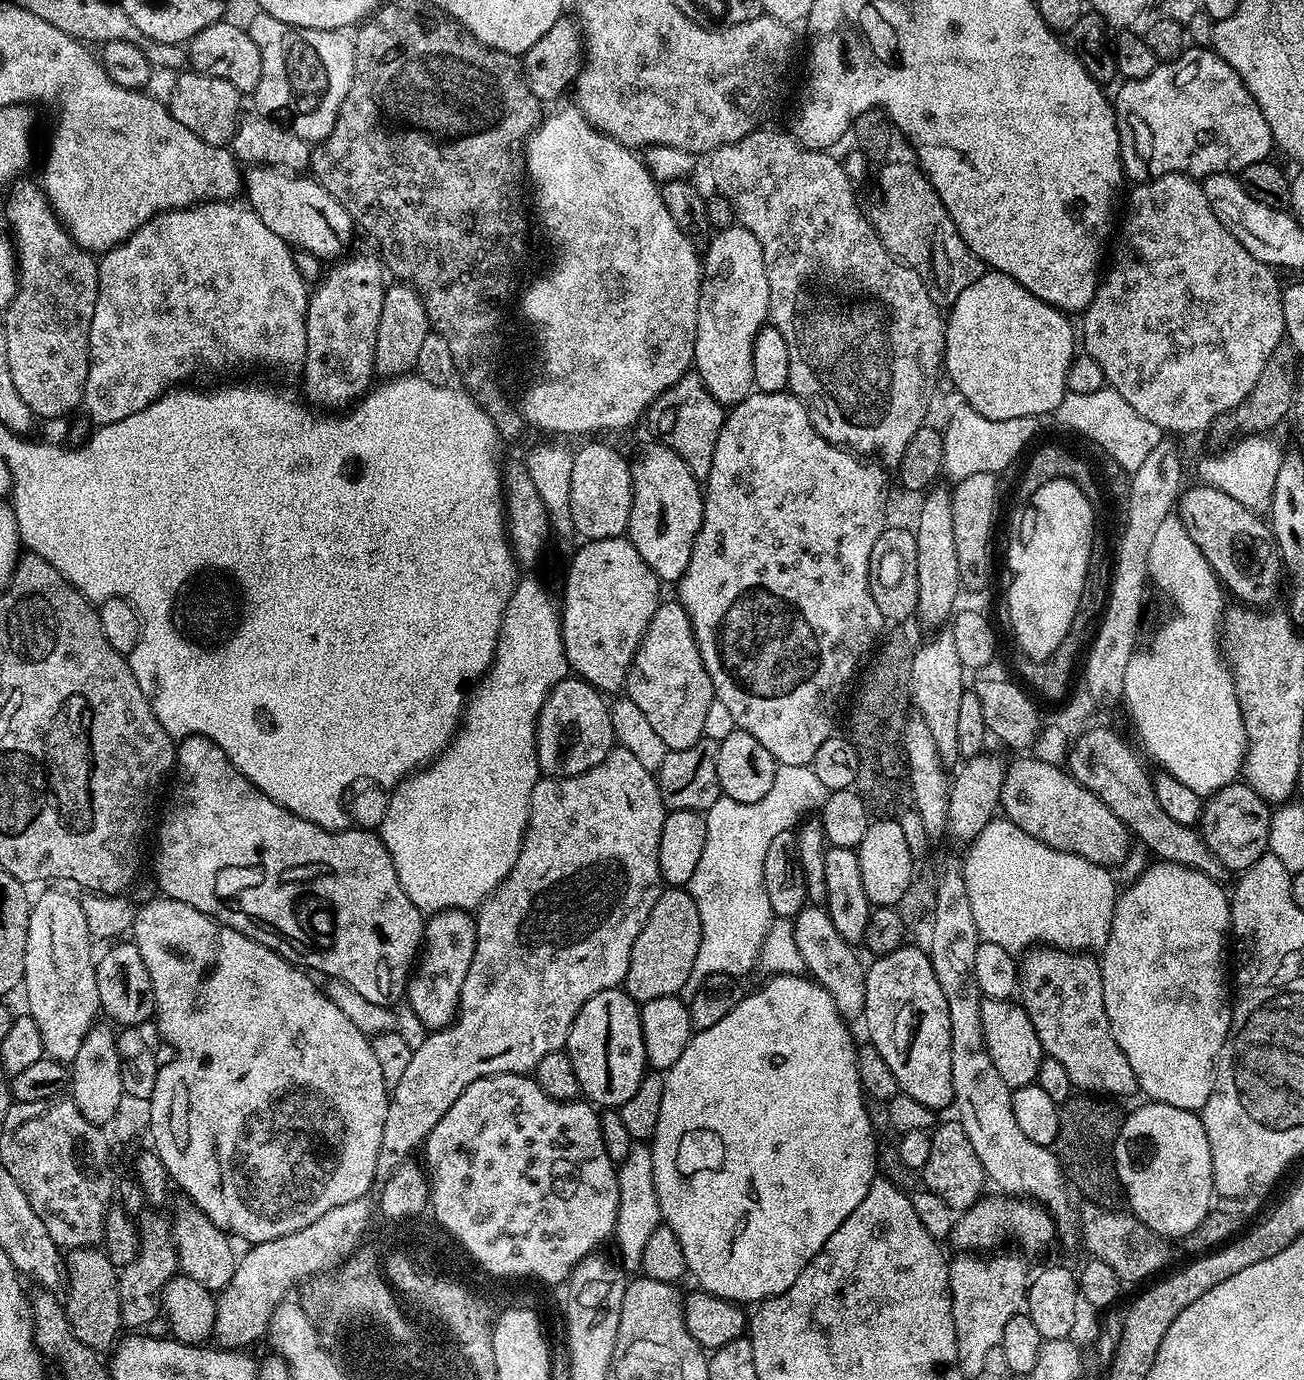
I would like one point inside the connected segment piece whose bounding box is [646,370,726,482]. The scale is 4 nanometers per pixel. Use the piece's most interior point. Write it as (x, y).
(686, 418)

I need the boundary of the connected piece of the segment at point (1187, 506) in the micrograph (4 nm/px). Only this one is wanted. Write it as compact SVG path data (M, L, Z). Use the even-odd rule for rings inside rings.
M1203 482L1197 485L1189 492L1187 489L1178 500L1178 515L1186 534L1194 538L1194 546L1202 550L1221 585L1231 595L1233 592L1241 605L1271 605L1268 603L1275 598L1276 587L1280 584L1280 578L1282 580L1282 565L1279 547L1265 517L1242 506L1242 502L1230 498L1230 494L1222 490Z

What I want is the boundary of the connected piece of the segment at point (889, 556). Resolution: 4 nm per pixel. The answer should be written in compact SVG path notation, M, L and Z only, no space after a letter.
M885 526L870 550L868 589L874 594L878 610L888 622L908 622L917 615L918 606L918 542L911 527Z

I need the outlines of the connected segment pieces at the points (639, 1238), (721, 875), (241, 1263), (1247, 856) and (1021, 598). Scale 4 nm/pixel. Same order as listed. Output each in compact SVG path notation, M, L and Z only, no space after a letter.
M636 1142L626 1162L618 1166L618 1218L614 1233L614 1245L620 1251L619 1263L625 1269L639 1269L642 1254L646 1251L646 1242L654 1230L662 1227L658 1194L654 1190L654 1158L651 1147L644 1142Z
M781 764L776 769L774 786L770 786L766 798L758 802L734 802L734 798L721 794L718 802L714 802L714 806L710 806L704 813L706 846L702 846L702 858L698 858L694 878L690 878L686 886L702 918L702 942L698 946L698 958L694 958L694 970L690 970L690 978L686 978L683 990L685 997L691 998L698 990L698 986L702 986L706 978L710 978L710 974L730 974L744 978L752 967L755 969L759 965L763 943L766 942L767 934L774 923L770 897L766 894L764 881L766 850L770 850L770 842L774 842L778 834L793 831L801 823L802 818L822 809L828 793L828 788L822 786L822 781L818 779L815 767L806 764Z
M365 1198L362 1200L355 1200L354 1202L345 1202L343 1206L334 1206L334 1210L326 1210L326 1214L322 1214L322 1218L317 1218L314 1222L310 1222L310 1226L302 1226L302 1230L294 1230L294 1234L286 1234L282 1238L274 1238L273 1240L267 1240L261 1244L251 1245L247 1250L248 1253L241 1255L239 1257L236 1270L234 1272L234 1278L231 1282L224 1288L223 1292L219 1293L218 1299L216 1301L216 1326L213 1332L215 1341L226 1350L240 1350L249 1347L248 1344L256 1341L258 1338L264 1338L267 1335L268 1324L272 1321L272 1315L276 1312L276 1307L279 1304L285 1303L288 1291L291 1290L295 1284L300 1284L303 1280L308 1280L311 1276L316 1276L319 1272L324 1272L327 1268L329 1270L336 1270L340 1267L343 1262L348 1259L349 1256L353 1255L361 1247L360 1239L364 1236L364 1231L368 1228L368 1223L372 1220L372 1208L374 1212L374 1204L371 1199Z
M1246 782L1228 784L1214 795L1203 801L1198 821L1198 831L1204 837L1206 846L1220 861L1225 869L1239 874L1245 868L1254 866L1258 858L1269 851L1270 824L1273 809L1267 800L1259 796Z
M1072 480L1046 482L1046 486L1041 486L1038 490L1034 490L1034 494L1027 497L1023 503L1024 509L1021 510L1020 517L1016 520L1016 529L1012 532L1012 541L1008 544L1008 568L1013 572L1013 576L1012 585L1008 588L1006 609L1009 612L1010 630L1016 635L1016 644L1021 648L1020 652L1032 660L1045 660L1047 656L1054 654L1054 650L1058 650L1058 646L1062 646L1062 638L1066 638L1066 634L1074 622L1074 614L1078 610L1078 602L1082 594L1083 580L1088 573L1092 542L1098 536L1098 531L1096 531L1096 512L1092 509L1093 497L1087 496Z

